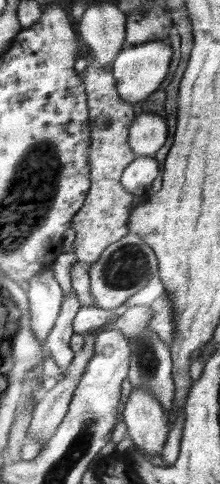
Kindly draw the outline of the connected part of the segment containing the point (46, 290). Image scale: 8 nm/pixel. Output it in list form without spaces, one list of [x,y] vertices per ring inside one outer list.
[[[45,269],[29,280],[26,296],[29,300],[31,313],[31,330],[45,346],[45,338],[55,325],[63,304],[63,289],[53,276],[53,270]]]

